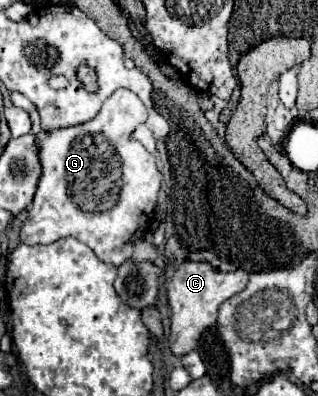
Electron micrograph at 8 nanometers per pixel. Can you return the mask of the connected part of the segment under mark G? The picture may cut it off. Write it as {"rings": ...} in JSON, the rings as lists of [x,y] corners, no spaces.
{"rings":[[[118,89],[112,97],[104,101],[100,113],[80,127],[66,127],[60,131],[48,133],[40,139],[40,161],[42,161],[42,177],[28,211],[28,221],[22,227],[20,239],[22,243],[54,243],[60,237],[76,237],[86,243],[100,261],[112,263],[120,267],[124,259],[132,257],[134,243],[138,237],[142,239],[148,223],[154,215],[156,197],[160,189],[160,171],[156,167],[156,157],[150,155],[138,141],[130,139],[136,125],[144,123],[148,111],[136,93],[128,89]]]}

